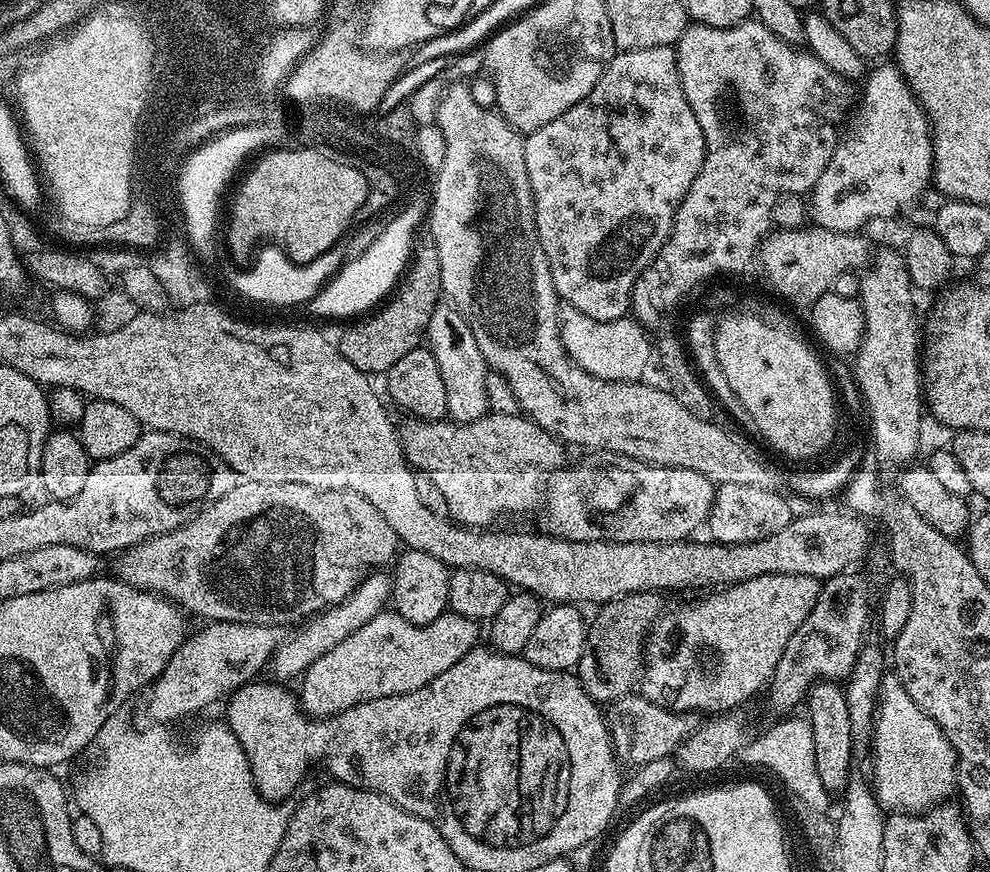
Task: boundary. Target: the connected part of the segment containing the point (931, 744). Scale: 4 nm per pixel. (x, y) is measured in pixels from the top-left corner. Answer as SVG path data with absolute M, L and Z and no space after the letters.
M895 674L885 675L880 687L879 703L875 712L874 731L870 737L872 744L872 781L876 800L884 810L895 810L909 814L919 814L943 804L948 796L957 787L956 783L956 752L950 746L950 742L944 736L929 716L918 706L914 706L914 698L906 694L906 690L900 684Z

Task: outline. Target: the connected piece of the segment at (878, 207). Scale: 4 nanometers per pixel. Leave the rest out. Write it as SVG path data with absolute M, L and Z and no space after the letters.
M895 63L877 64L863 81L864 97L859 97L854 115L841 131L830 166L822 170L822 178L812 187L810 220L815 227L855 233L871 220L898 215L900 208L914 203L930 188L932 138L928 116Z

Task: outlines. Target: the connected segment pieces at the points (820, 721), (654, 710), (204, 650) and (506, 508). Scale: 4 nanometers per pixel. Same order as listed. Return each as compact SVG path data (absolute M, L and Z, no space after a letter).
M821 680L808 691L806 719L812 728L812 757L814 770L822 782L822 786L830 794L840 794L845 791L850 781L848 771L852 768L852 747L849 707L846 704L846 692L839 683L831 680Z
M629 694L612 701L607 705L606 719L617 761L624 763L625 760L626 763L632 764L631 766L658 762L658 758L672 756L694 727L691 715L672 712L669 708L650 702L642 694Z
M217 620L203 625L201 632L187 637L166 662L162 674L151 685L148 696L148 716L164 726L167 720L180 720L191 712L200 712L215 700L223 701L237 688L257 679L260 671L269 667L282 639L281 629L271 624L247 624Z
M489 411L481 420L468 424L458 424L451 418L405 421L398 428L404 457L419 475L430 478L442 490L448 516L461 526L488 530L499 516L511 512L535 513L541 507L552 473L566 464L565 445L516 412Z

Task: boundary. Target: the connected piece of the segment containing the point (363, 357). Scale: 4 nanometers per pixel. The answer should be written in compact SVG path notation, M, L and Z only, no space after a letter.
M430 238L417 239L414 255L391 299L371 314L349 323L352 325L341 334L340 340L338 339L338 347L346 362L350 362L350 366L365 374L387 374L394 362L398 362L398 358L410 354L410 350L421 347L426 340L430 314L434 314L437 304L442 300L441 282L442 270L438 266L436 243Z

